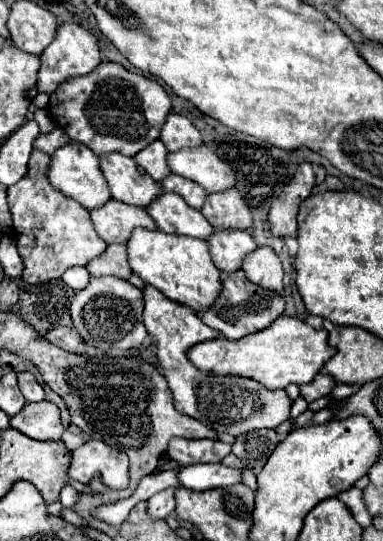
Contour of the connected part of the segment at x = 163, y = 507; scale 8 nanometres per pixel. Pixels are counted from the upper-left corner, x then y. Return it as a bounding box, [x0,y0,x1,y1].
[148,489,174,519]

